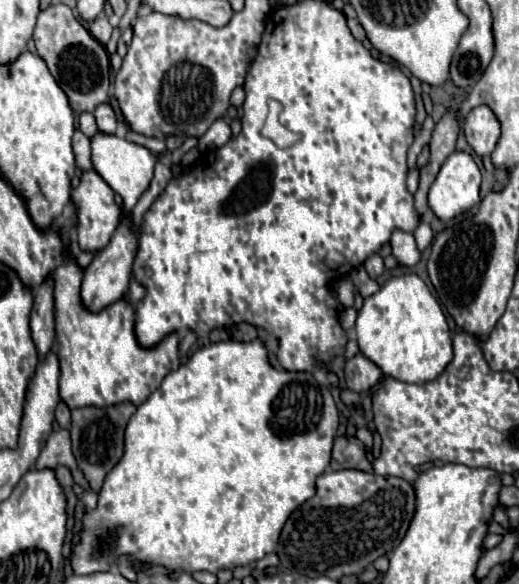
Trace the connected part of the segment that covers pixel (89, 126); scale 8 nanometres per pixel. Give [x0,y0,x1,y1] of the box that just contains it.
[78,112,98,136]

